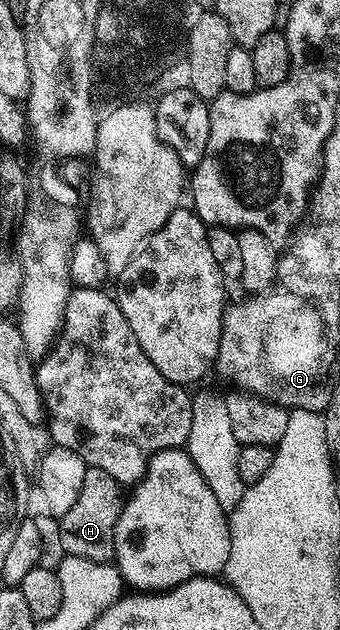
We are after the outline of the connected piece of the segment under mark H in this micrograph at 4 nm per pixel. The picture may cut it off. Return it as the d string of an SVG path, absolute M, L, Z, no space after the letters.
M88 467L81 494L69 514L59 521L59 540L63 543L63 552L68 556L85 558L98 564L105 564L115 559L115 527L121 518L125 503L124 485L118 484L105 470Z

